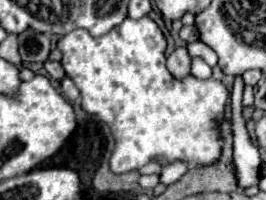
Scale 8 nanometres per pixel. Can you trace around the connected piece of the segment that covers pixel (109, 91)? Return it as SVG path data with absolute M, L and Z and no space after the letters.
M126 17L110 33L102 37L92 37L86 29L74 29L58 41L62 53L62 67L66 75L74 81L82 95L82 109L104 121L114 135L114 151L110 157L112 173L128 173L144 167L150 161L158 161L162 167L174 161L184 161L192 167L206 167L220 159L224 137L220 131L220 121L226 119L228 89L216 79L196 79L186 75L184 79L174 79L166 69L166 37L162 29L150 19L130 19Z

